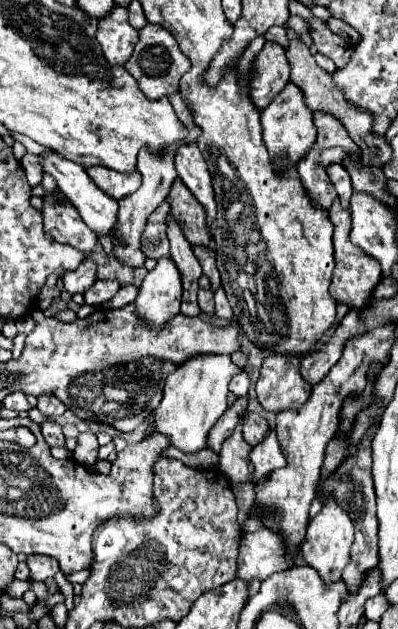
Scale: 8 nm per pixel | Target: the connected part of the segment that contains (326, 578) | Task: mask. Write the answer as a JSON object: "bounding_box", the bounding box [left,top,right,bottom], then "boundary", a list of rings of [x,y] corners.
{"bounding_box":[301,494,353,582],"boundary":[[[325,494],[321,512],[309,522],[307,536],[301,544],[301,556],[309,566],[313,566],[323,582],[335,582],[341,578],[343,568],[349,564],[349,548],[353,544],[353,522],[347,516],[345,508],[333,498],[333,494]]]}

